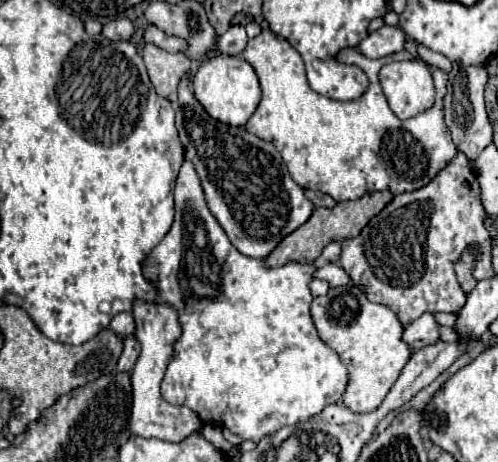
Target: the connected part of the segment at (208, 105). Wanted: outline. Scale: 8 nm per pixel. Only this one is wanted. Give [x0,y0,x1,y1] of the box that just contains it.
[192,55,262,127]

